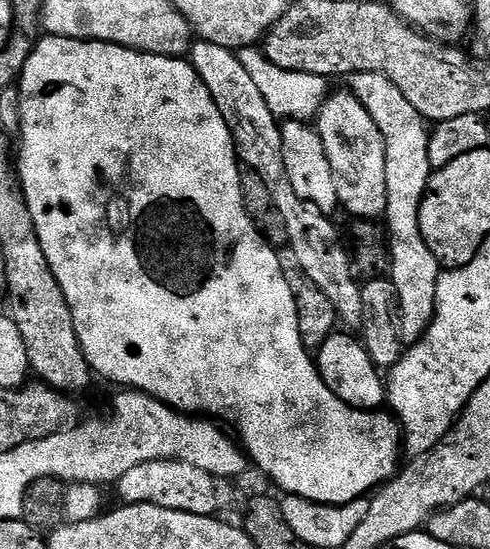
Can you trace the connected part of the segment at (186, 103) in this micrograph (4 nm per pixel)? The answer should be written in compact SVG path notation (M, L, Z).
M43 36L31 48L16 88L19 93L20 138L22 137L22 150L19 153L17 150L16 153L18 184L22 186L28 211L32 211L36 235L40 239L40 247L44 247L48 267L52 267L52 275L56 275L56 283L60 283L68 299L68 307L76 323L76 335L91 370L97 376L99 373L122 385L118 387L147 393L179 413L209 415L219 422L227 421L234 425L233 432L244 446L247 458L253 464L255 461L259 471L264 476L271 477L283 489L281 492L291 497L308 499L321 505L352 503L373 494L399 472L400 426L397 420L382 421L378 413L361 413L358 410L378 409L387 404L388 385L383 374L382 377L378 374L381 373L379 366L374 364L357 336L338 331L322 342L317 354L318 365L326 372L326 381L331 390L326 386L325 379L318 374L318 369L310 358L313 357L311 350L307 349L306 342L300 335L300 301L296 293L294 297L293 287L282 274L279 250L256 231L244 207L244 199L240 195L240 162L228 123L224 123L220 107L216 107L208 87L189 60L141 53L103 41Z

